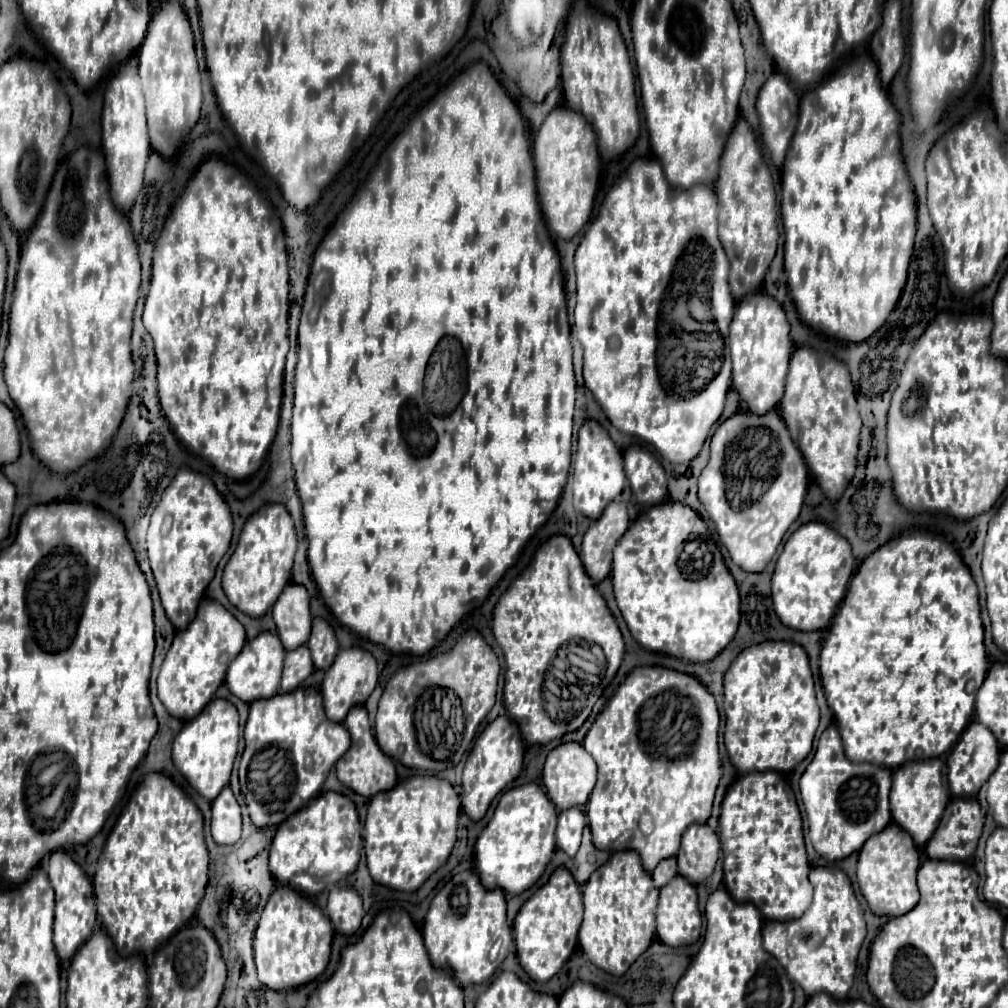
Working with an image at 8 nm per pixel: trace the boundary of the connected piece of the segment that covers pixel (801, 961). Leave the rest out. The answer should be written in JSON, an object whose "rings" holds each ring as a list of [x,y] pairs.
{"rings":[[[813,868],[809,874],[809,882],[815,890],[811,908],[805,912],[803,918],[793,922],[767,922],[763,926],[763,948],[779,960],[779,964],[787,970],[789,978],[797,982],[807,996],[827,992],[835,1000],[845,1000],[849,988],[853,986],[857,954],[865,940],[865,918],[853,894],[849,878],[839,868]]]}

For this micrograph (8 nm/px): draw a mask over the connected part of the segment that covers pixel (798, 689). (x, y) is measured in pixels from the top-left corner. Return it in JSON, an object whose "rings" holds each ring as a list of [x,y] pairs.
{"rings":[[[763,642],[745,648],[725,674],[725,706],[725,748],[729,752],[731,764],[739,770],[739,774],[765,770],[773,770],[779,774],[791,772],[809,756],[819,726],[819,706],[815,698],[809,660],[799,644]]]}

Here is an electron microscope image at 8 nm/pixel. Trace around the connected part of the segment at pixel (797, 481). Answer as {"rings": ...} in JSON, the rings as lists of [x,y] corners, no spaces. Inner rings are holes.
{"rings":[[[771,410],[765,416],[737,412],[729,420],[725,420],[713,434],[711,458],[699,476],[697,496],[705,510],[709,512],[709,518],[715,522],[719,540],[729,550],[731,560],[745,572],[763,572],[773,554],[777,552],[777,546],[783,540],[785,532],[797,520],[807,492],[807,484],[809,484],[807,466],[797,446],[789,438],[785,422],[777,414],[777,410]]]}

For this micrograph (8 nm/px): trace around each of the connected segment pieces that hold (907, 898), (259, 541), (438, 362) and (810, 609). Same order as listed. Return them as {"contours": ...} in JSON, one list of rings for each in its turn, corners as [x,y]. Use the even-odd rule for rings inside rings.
{"contours":[[[[889,824],[883,832],[871,836],[861,848],[857,864],[857,882],[869,910],[875,916],[901,916],[909,912],[919,902],[917,870],[919,850],[915,848],[911,836],[897,824]]],[[[267,504],[253,514],[241,532],[239,544],[223,570],[223,590],[233,606],[251,618],[261,618],[273,608],[283,588],[291,582],[291,566],[297,550],[293,520],[283,504]]],[[[481,64],[479,68],[471,68],[455,78],[422,107],[422,118],[419,111],[410,120],[405,132],[393,138],[385,152],[389,154],[389,166],[385,166],[381,154],[381,160],[369,180],[339,216],[335,226],[325,234],[313,256],[298,328],[299,362],[295,372],[291,462],[303,506],[309,542],[309,568],[323,602],[343,626],[365,636],[369,642],[381,644],[393,654],[425,656],[451,634],[467,612],[473,610],[473,604],[469,602],[485,602],[491,588],[503,578],[507,568],[519,560],[529,538],[555,510],[571,466],[571,430],[577,383],[571,362],[561,264],[539,210],[535,168],[529,140],[525,136],[525,124],[515,102],[493,78],[491,70]],[[423,376],[425,400],[429,410],[443,418],[443,428],[431,428],[431,422],[423,422],[423,418],[405,418],[413,414],[421,416],[421,412],[415,410],[415,396],[421,396],[423,392]]],[[[809,522],[797,528],[785,542],[785,548],[775,564],[771,594],[773,610],[783,626],[801,632],[825,630],[833,620],[837,606],[845,598],[851,576],[855,574],[855,558],[849,542],[835,530],[819,522]]]]}

